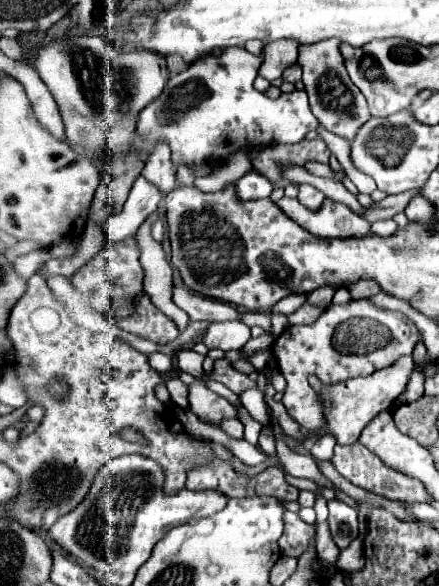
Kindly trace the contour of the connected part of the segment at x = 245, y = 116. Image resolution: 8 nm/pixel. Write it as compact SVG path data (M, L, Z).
M231 46L231 50L223 50L219 56L207 54L207 58L197 58L183 72L171 76L163 94L151 102L139 116L137 130L147 138L149 146L155 146L159 140L167 140L173 152L173 162L189 162L199 166L205 160L225 160L231 152L243 146L261 146L261 144L297 144L307 132L319 128L317 118L311 114L307 92L297 90L293 94L281 94L277 100L267 98L265 94L253 88L253 78L257 76L263 56L255 56L247 52L243 46Z

